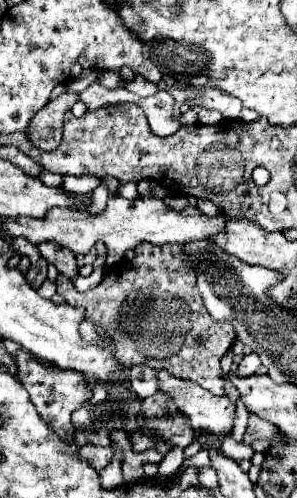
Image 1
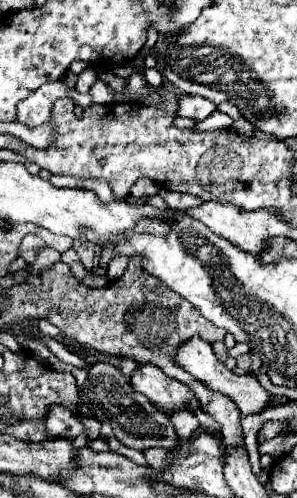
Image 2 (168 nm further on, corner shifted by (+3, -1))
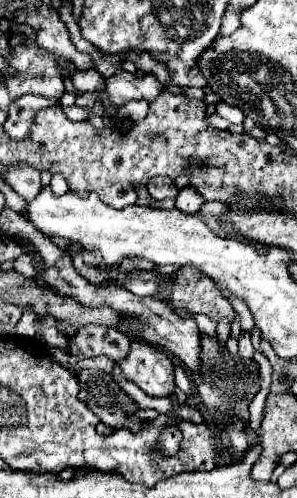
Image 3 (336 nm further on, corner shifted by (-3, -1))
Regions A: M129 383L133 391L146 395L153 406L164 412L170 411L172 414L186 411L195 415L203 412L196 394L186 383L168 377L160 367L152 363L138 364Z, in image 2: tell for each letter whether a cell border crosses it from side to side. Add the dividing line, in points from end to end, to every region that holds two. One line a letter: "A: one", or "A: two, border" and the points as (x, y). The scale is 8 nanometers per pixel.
A: one

